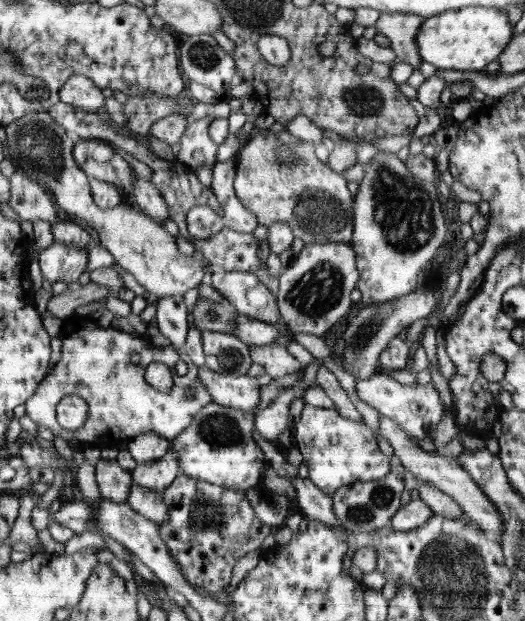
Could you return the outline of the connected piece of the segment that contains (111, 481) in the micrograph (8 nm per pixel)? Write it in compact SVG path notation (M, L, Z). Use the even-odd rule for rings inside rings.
M100 458L95 465L95 480L104 499L118 504L127 503L132 486L131 472L120 467L117 460L110 462Z

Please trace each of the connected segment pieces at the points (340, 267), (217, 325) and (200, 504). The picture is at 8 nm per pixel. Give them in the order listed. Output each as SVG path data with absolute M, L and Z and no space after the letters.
M348 244L304 245L304 249L279 276L279 289L275 296L281 320L290 331L323 337L341 316L346 316L352 306L351 292L357 288L359 281L356 255Z
M198 300L194 311L190 313L193 326L200 330L233 334L235 318L240 315L228 304L218 304L211 300Z
M182 473L161 497L168 510L168 521L159 526L160 536L167 541L178 568L196 592L219 599L230 584L236 560L250 550L258 550L272 527L260 521L246 492L226 489Z

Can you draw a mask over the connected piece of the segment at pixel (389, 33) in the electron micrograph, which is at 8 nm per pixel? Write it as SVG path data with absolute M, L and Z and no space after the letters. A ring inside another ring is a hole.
M380 12L376 21L376 33L380 32L390 40L391 48L396 53L396 60L410 64L413 70L420 68L421 56L416 47L416 36L424 18L402 13Z

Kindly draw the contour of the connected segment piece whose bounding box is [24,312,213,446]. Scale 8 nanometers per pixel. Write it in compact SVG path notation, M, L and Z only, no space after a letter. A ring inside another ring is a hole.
M81 312L64 319L60 338L60 360L24 406L26 416L40 426L46 426L55 435L60 400L68 394L81 396L88 403L89 413L78 430L68 432L68 438L64 438L68 442L76 440L85 446L96 441L100 445L117 444L148 431L171 441L186 431L202 408L213 402L199 379L195 361L176 348L152 346L146 338L133 337L114 327L105 328L100 320L92 320L92 316ZM180 360L186 361L188 367L187 374L183 376L176 372L176 364ZM153 362L164 363L172 371L170 392L160 392L146 382L146 367ZM187 390L195 390L191 399L186 397Z

